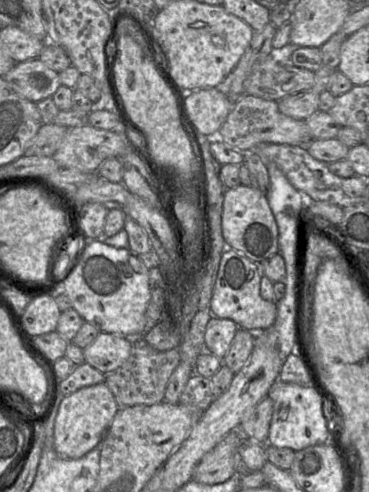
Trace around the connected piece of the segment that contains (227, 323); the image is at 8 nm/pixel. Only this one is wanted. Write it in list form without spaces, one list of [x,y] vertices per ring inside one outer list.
[[[211,317],[204,336],[206,351],[223,360],[238,328],[231,319]]]

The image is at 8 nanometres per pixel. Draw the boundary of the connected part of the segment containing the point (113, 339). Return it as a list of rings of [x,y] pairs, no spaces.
[[[100,332],[96,339],[83,349],[85,363],[104,375],[121,367],[132,349],[132,339],[125,335]]]

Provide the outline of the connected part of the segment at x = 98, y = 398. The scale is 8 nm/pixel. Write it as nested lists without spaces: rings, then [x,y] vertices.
[[[105,382],[64,397],[54,422],[54,448],[58,455],[64,459],[79,459],[99,447],[117,411],[115,398]]]

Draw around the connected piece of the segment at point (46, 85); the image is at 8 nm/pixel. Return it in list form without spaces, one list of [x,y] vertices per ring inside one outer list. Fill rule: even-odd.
[[[39,59],[16,63],[2,78],[17,94],[34,103],[52,97],[62,85],[59,73]]]

